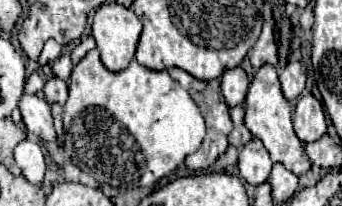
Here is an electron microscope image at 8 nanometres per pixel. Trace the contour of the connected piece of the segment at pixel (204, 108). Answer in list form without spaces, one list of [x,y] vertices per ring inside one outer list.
[[[170,69],[170,73],[172,73],[172,79],[174,79],[176,83],[180,83],[180,85],[190,93],[190,97],[194,99],[194,103],[198,105],[198,109],[202,111],[202,115],[204,115],[204,119],[206,119],[206,129],[208,129],[208,131],[206,131],[206,139],[204,139],[202,147],[200,147],[196,153],[188,155],[186,161],[184,161],[190,171],[200,173],[200,171],[210,169],[210,167],[218,161],[218,157],[222,157],[222,155],[226,153],[228,135],[230,135],[230,131],[232,131],[230,109],[228,109],[228,105],[226,105],[224,99],[222,99],[220,81],[218,81],[218,79],[214,79],[214,81],[198,81],[198,79],[194,79],[192,75],[188,75],[188,73],[182,71],[182,69]]]

